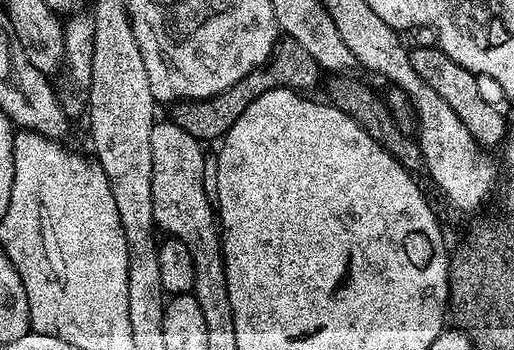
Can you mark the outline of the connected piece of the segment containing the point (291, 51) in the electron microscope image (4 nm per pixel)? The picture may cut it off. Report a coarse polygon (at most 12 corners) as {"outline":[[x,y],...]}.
{"outline":[[280,35],[261,68],[170,117],[216,143],[266,91],[312,91],[320,66]]}

